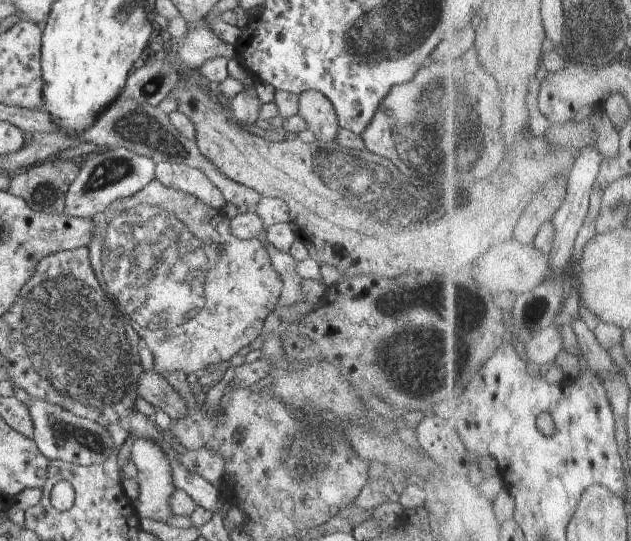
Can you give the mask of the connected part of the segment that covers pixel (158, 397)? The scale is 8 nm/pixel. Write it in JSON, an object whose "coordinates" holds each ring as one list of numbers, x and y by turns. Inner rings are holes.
{"coordinates":[[157,370,141,371,139,375,138,396,144,398,155,408,161,408,175,422,186,417,186,400,175,389,175,383,163,377]]}

